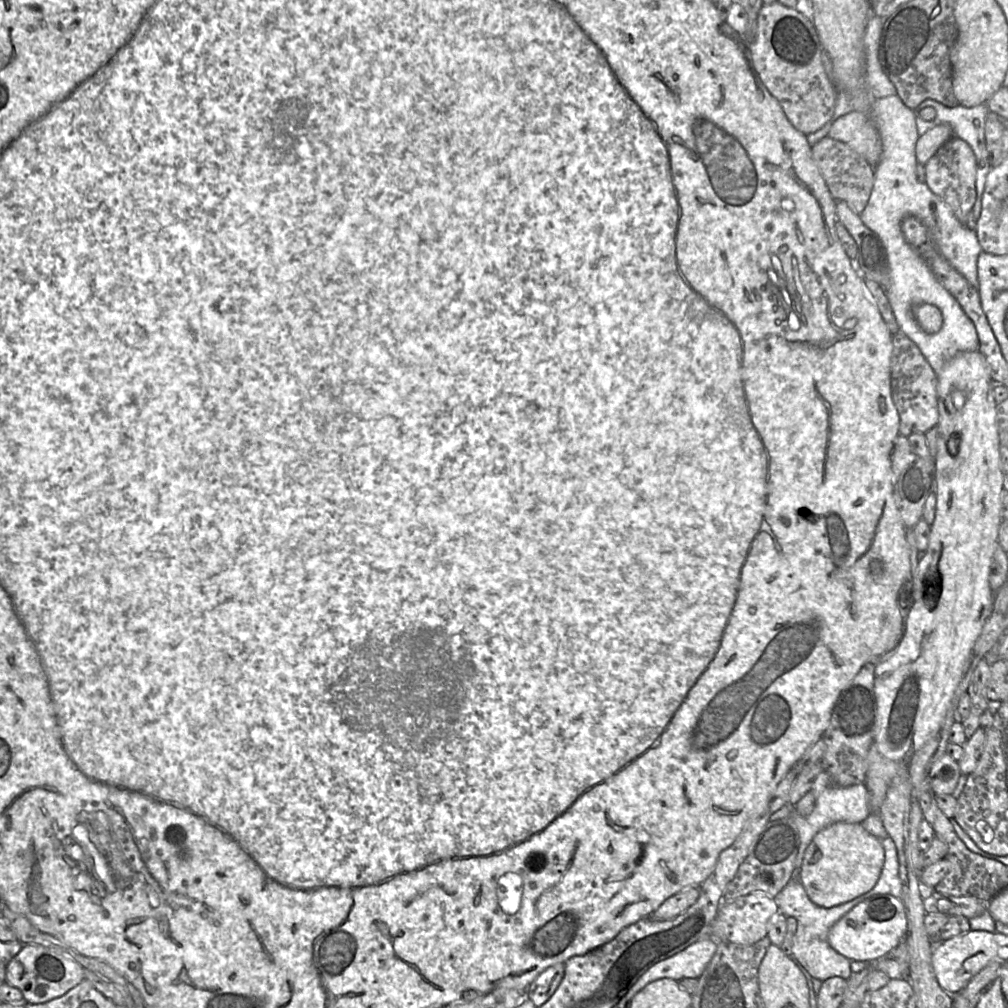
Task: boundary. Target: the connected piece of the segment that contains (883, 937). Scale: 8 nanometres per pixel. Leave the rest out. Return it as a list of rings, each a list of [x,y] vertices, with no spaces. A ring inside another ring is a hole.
[[[889,894],[875,895],[852,908],[829,930],[830,946],[851,961],[877,962],[892,952],[908,929],[907,912],[901,899]]]

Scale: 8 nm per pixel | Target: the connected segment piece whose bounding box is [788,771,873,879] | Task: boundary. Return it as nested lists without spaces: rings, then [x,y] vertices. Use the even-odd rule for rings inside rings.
[[[822,771],[817,776],[810,792],[812,792],[815,797],[815,807],[812,813],[809,816],[803,817],[794,809],[788,817],[791,818],[796,825],[799,835],[799,848],[793,871],[793,878],[798,879],[799,869],[801,868],[805,851],[819,831],[836,822],[862,823],[871,813],[873,813],[869,800],[869,792],[865,784],[835,787],[831,783],[830,775],[826,771]]]

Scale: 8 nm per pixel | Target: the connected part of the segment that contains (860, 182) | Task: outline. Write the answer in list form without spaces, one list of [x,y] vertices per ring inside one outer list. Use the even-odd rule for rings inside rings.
[[[829,136],[811,146],[811,153],[832,197],[836,201],[844,201],[859,215],[866,207],[872,191],[874,167],[850,146]]]

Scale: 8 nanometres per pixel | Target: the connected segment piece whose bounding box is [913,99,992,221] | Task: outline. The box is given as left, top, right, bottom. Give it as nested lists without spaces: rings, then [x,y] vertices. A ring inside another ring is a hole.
[[[926,99],[923,102],[921,102],[913,111],[915,113],[915,122],[919,136],[923,135],[926,131],[932,129],[937,125],[947,124],[951,127],[953,136],[956,136],[964,140],[971,147],[976,159],[976,180],[975,180],[976,200],[971,209],[971,212],[973,213],[974,219],[978,221],[981,213],[982,195],[984,192],[987,175],[992,169],[992,167],[988,163],[987,150],[985,146],[985,135],[984,135],[985,119],[989,111],[987,105],[985,103],[981,103],[972,107],[964,107],[960,105],[956,107],[947,107],[935,100]],[[926,107],[932,107],[935,109],[936,116],[933,120],[925,121],[919,117],[918,115],[919,111]]]

